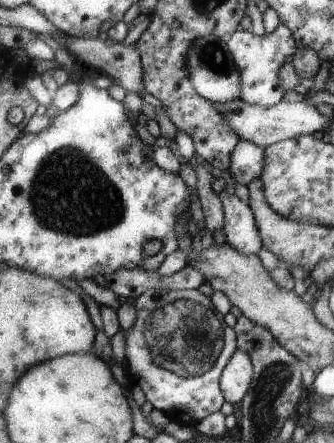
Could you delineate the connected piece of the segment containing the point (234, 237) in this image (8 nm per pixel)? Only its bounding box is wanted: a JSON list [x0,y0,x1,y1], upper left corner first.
[219,183,263,255]

